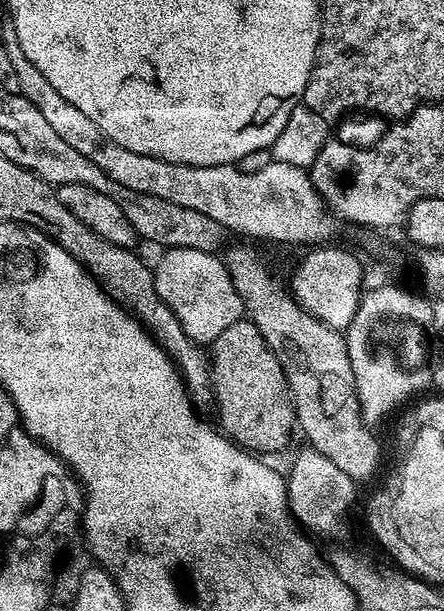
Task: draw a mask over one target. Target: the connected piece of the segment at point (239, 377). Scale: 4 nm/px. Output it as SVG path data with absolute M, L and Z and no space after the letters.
M241 320L230 324L222 336L210 343L212 397L220 405L221 429L238 446L257 455L268 456L280 450L297 429L296 406L288 390L284 365L266 344L253 322Z

